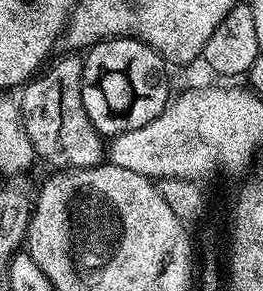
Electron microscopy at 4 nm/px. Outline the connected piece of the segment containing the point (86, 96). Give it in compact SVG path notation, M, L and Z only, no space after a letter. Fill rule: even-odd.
M108 38L90 47L83 58L81 100L100 135L133 132L156 118L169 101L166 69L163 57L136 38Z

